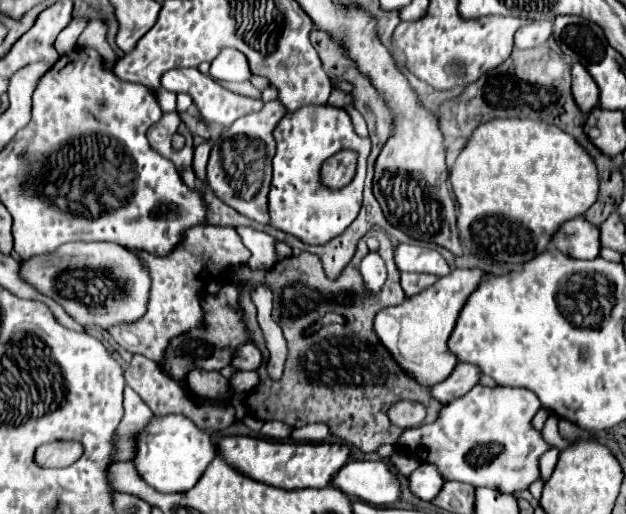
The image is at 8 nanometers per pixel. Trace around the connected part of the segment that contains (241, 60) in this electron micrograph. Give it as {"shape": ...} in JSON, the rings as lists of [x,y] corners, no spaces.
{"shape":[[[222,48],[222,52],[210,64],[210,76],[216,80],[244,82],[250,80],[252,72],[248,68],[246,56],[234,48]]]}

